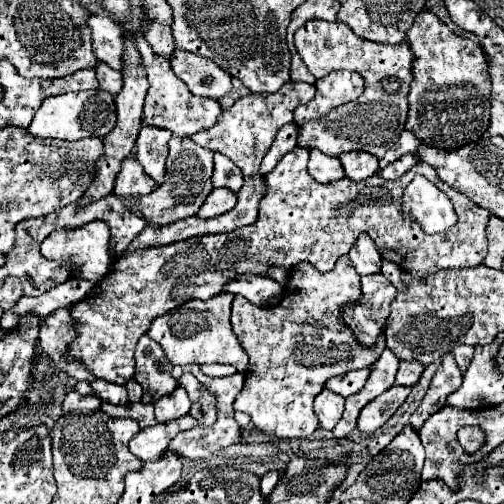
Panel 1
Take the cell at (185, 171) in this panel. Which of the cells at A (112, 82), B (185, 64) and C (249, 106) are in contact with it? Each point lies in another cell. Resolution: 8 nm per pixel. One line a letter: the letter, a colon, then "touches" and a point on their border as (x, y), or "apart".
A: apart
B: apart
C: touches (171, 223)

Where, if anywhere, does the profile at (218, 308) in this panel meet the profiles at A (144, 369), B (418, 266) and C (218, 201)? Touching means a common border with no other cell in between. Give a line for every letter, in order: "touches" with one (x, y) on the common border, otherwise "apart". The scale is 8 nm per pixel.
A: touches (161, 348)
B: touches (182, 304)
C: apart

